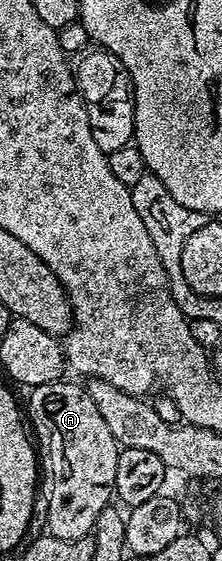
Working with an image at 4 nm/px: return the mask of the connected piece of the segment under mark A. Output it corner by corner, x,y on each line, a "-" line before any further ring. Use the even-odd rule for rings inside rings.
60,381
30,388
31,419
47,434
51,458
51,492
47,495
47,527
53,537
85,539
94,532
100,513
113,499
121,444
109,433
86,386

